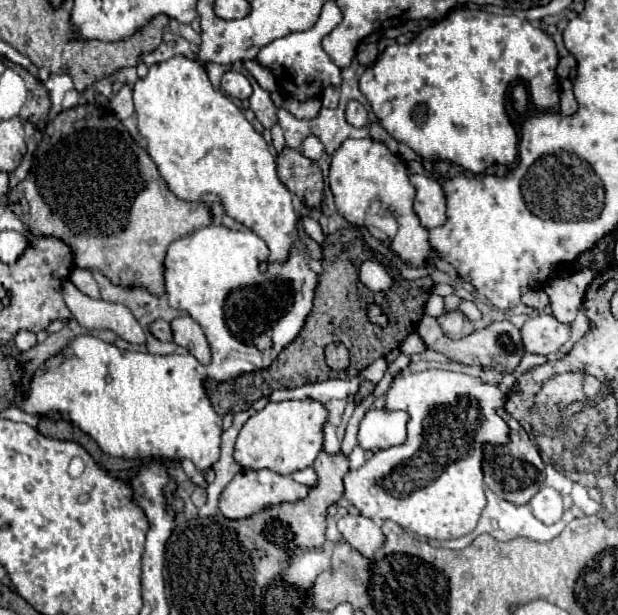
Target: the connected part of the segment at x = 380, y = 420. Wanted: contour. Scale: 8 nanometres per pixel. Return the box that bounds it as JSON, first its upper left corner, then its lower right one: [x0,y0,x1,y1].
[358,408,410,452]

